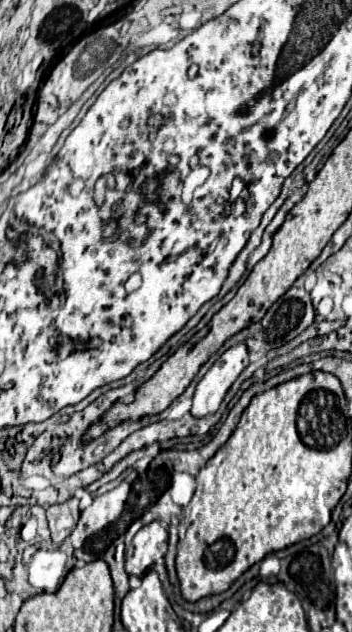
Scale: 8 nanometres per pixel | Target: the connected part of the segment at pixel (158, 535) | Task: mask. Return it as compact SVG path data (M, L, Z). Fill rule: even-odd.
M152 521L146 529L140 529L132 541L132 553L126 557L126 573L142 577L168 549L168 529Z

